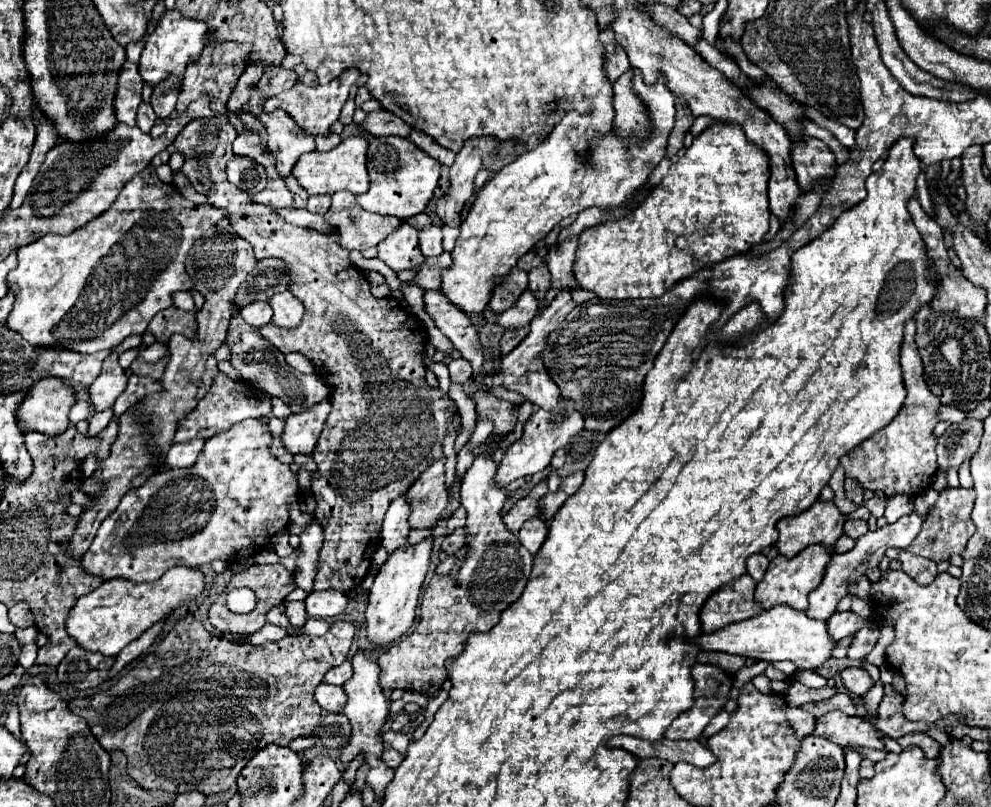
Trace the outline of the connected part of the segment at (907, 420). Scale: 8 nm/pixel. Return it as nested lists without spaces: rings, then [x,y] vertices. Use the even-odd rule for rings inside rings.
[[[915,320],[905,322],[905,338],[901,344],[901,366],[903,366],[903,382],[907,390],[907,398],[903,402],[901,412],[889,422],[883,430],[879,430],[879,438],[867,438],[859,446],[855,446],[849,454],[845,454],[839,462],[845,468],[845,476],[857,480],[863,488],[873,492],[883,492],[885,496],[895,494],[921,494],[929,488],[933,474],[937,472],[937,456],[935,446],[937,438],[933,436],[933,428],[937,420],[939,398],[927,388],[923,380],[923,366],[915,346]]]

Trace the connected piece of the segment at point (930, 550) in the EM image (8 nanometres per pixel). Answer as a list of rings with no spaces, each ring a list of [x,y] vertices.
[[[945,488],[939,492],[939,500],[929,510],[921,532],[917,534],[915,542],[909,544],[909,552],[929,558],[933,562],[949,560],[951,554],[963,554],[967,540],[975,534],[975,526],[971,522],[971,510],[975,502],[975,492],[965,488]]]

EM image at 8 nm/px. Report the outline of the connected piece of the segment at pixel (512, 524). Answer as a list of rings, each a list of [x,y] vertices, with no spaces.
[[[541,480],[539,486],[535,486],[531,490],[531,494],[527,494],[525,498],[521,498],[511,510],[509,514],[505,514],[505,524],[509,526],[509,530],[513,530],[513,534],[517,534],[523,526],[523,522],[541,516],[541,506],[539,500],[547,494],[547,480]]]

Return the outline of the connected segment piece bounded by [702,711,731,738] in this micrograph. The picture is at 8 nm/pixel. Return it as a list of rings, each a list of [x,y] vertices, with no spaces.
[[[726,711],[720,712],[706,726],[706,728],[704,729],[702,735],[704,737],[708,738],[709,736],[712,736],[713,734],[719,732],[719,730],[721,730],[725,726],[727,726],[730,718],[731,718],[730,713],[728,713]]]

